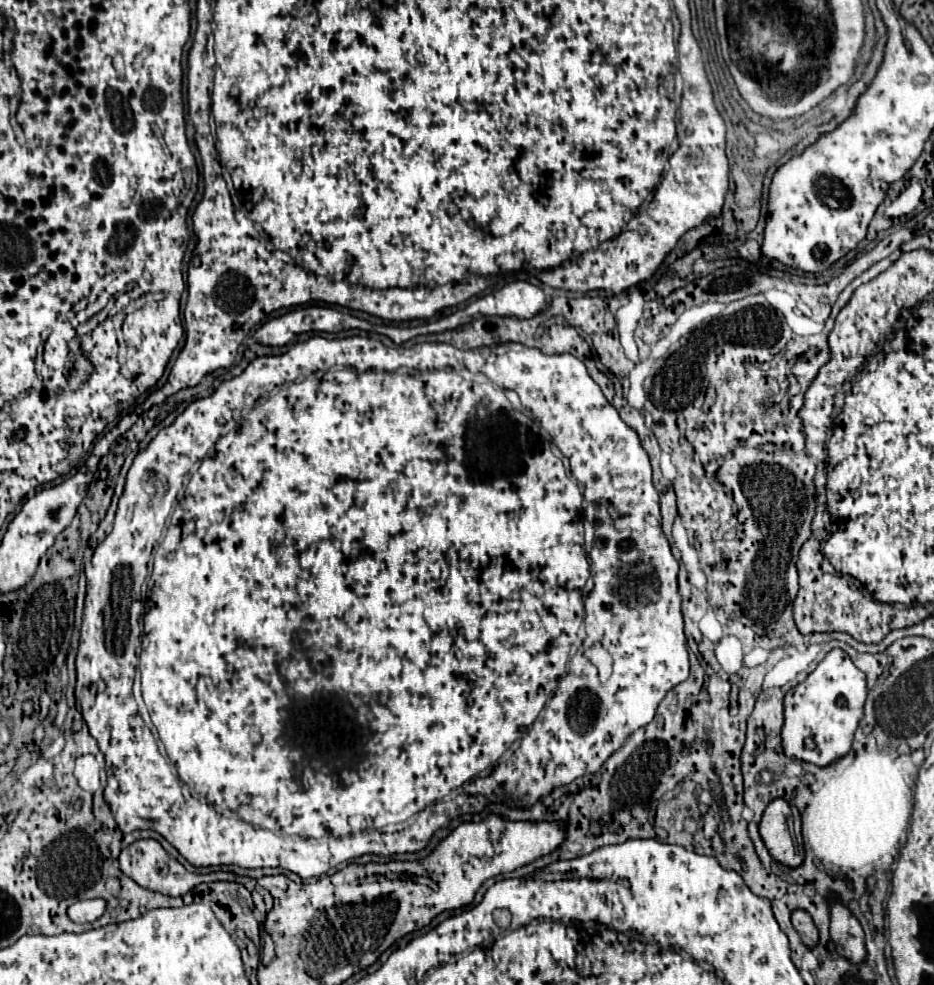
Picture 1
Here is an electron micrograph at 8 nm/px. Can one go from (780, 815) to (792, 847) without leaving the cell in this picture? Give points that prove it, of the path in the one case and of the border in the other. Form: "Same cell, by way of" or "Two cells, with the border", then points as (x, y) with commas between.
Same cell, by way of (779, 832)

